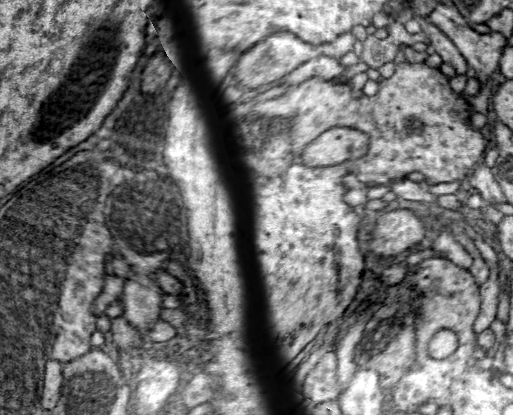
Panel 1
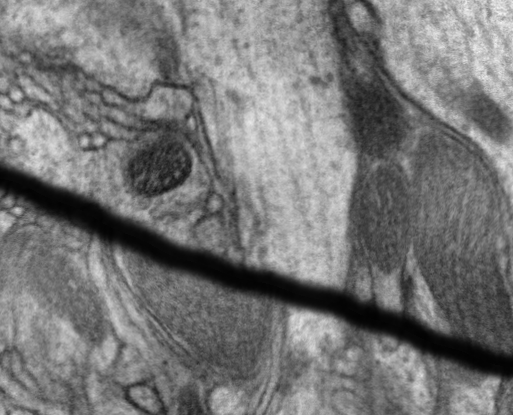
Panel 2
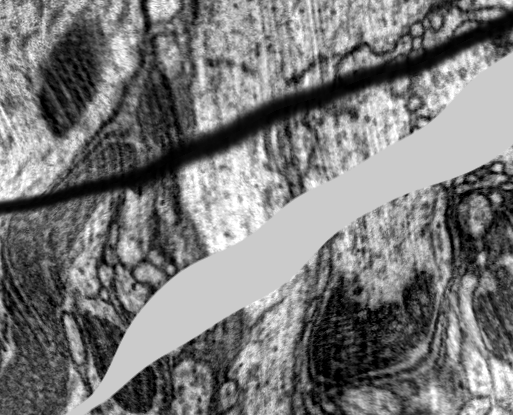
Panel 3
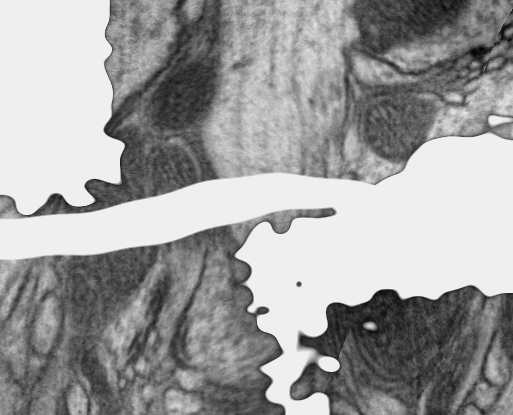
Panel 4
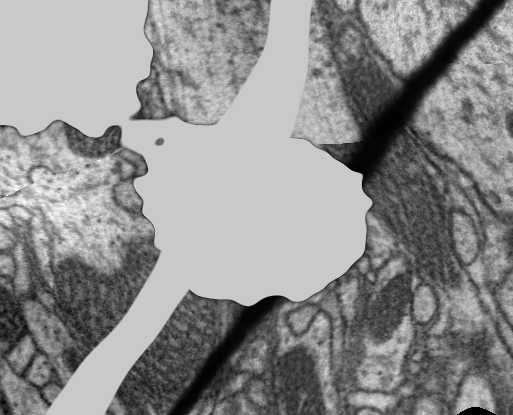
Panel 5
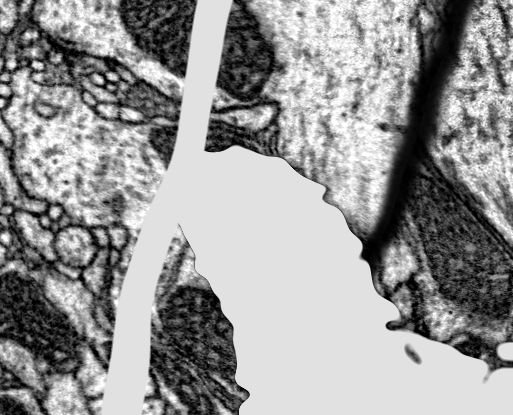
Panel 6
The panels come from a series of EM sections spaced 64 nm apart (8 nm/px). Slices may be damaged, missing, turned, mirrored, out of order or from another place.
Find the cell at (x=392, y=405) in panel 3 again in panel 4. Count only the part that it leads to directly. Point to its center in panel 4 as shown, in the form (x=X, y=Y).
(x=384, y=411)

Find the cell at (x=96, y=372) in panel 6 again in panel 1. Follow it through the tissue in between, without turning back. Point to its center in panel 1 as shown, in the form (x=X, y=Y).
(x=362, y=402)

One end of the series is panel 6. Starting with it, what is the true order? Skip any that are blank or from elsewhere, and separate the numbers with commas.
6, 4, 5, 2, 3, 1

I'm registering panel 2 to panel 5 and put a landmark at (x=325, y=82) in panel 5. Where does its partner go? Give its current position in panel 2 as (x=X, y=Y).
(x=321, y=94)

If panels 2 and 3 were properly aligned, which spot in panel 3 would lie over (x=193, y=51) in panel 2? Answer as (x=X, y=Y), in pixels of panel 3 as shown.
(x=334, y=25)

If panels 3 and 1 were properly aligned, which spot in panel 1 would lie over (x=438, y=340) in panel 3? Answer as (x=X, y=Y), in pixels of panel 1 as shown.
(x=300, y=358)

